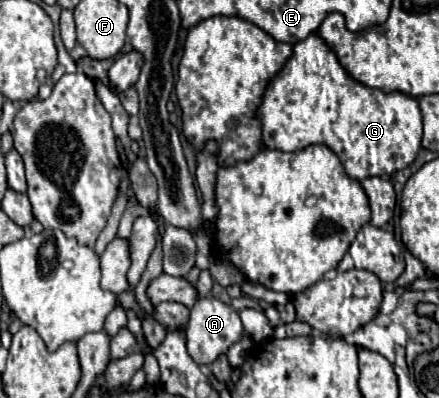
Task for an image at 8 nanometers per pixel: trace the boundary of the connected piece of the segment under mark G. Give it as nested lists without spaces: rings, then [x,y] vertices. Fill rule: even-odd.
[[[317,32],[293,44],[291,58],[269,80],[261,104],[255,110],[255,118],[261,122],[263,146],[281,152],[295,152],[311,144],[325,144],[341,158],[347,174],[355,180],[363,180],[365,176],[391,178],[397,170],[407,168],[421,148],[423,134],[417,98],[405,92],[383,92],[353,80],[339,64],[335,50]]]

